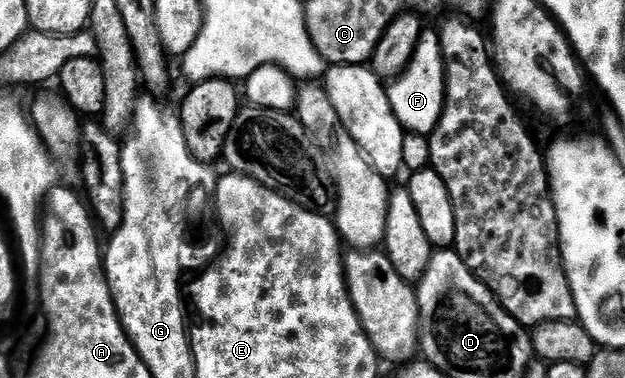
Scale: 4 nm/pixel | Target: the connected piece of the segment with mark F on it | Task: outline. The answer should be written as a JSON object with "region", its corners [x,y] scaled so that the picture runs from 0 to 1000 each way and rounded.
{"region":[[[680,77],[674,87],[656,169],[619,230],[619,241],[630,307],[640,320],[648,347],[680,360],[690,357],[710,294],[714,246],[710,140],[704,135],[704,95],[696,77]]]}

